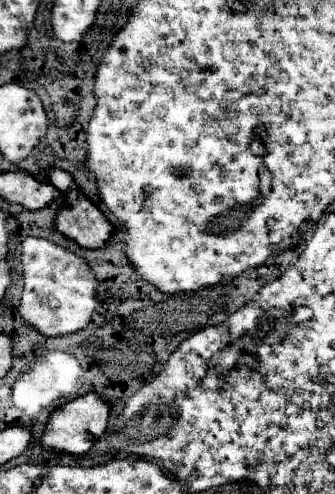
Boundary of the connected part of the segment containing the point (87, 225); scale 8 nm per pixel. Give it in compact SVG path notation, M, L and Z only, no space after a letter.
M49 168L49 180L57 190L61 190L65 194L65 206L59 208L59 212L55 216L57 230L83 248L101 248L109 240L111 230L113 230L113 226L107 222L107 218L101 214L101 210L87 196L83 196L83 192L77 188L77 184L73 182L69 172L63 172L59 168Z

